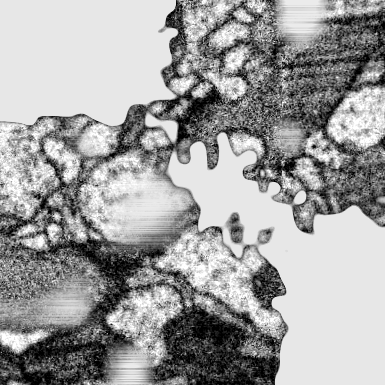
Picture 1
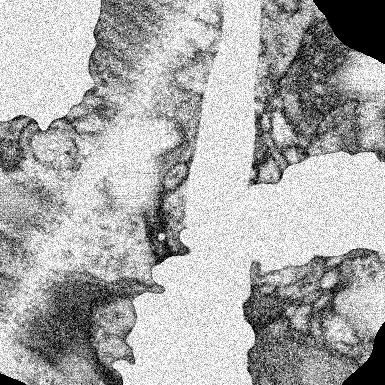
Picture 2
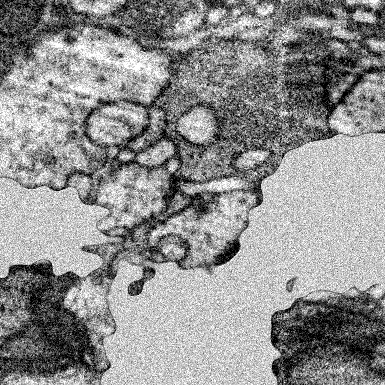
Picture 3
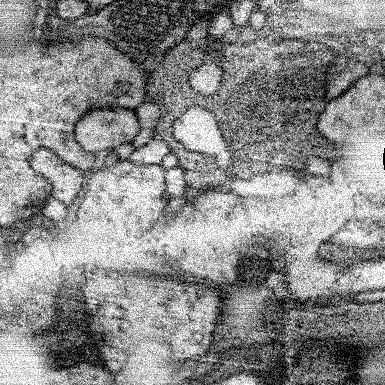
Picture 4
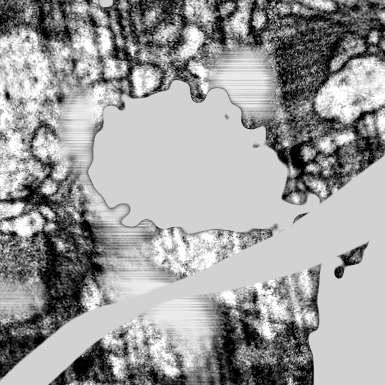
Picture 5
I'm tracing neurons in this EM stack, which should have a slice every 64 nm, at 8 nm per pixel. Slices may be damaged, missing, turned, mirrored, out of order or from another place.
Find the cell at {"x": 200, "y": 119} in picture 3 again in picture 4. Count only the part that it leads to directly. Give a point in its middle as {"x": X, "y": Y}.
{"x": 197, "y": 129}

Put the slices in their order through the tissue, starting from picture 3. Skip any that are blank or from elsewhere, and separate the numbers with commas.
3, 4, 5, 2, 1

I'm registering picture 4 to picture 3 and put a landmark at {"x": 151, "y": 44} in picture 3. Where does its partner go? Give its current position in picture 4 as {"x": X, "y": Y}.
{"x": 143, "y": 46}

